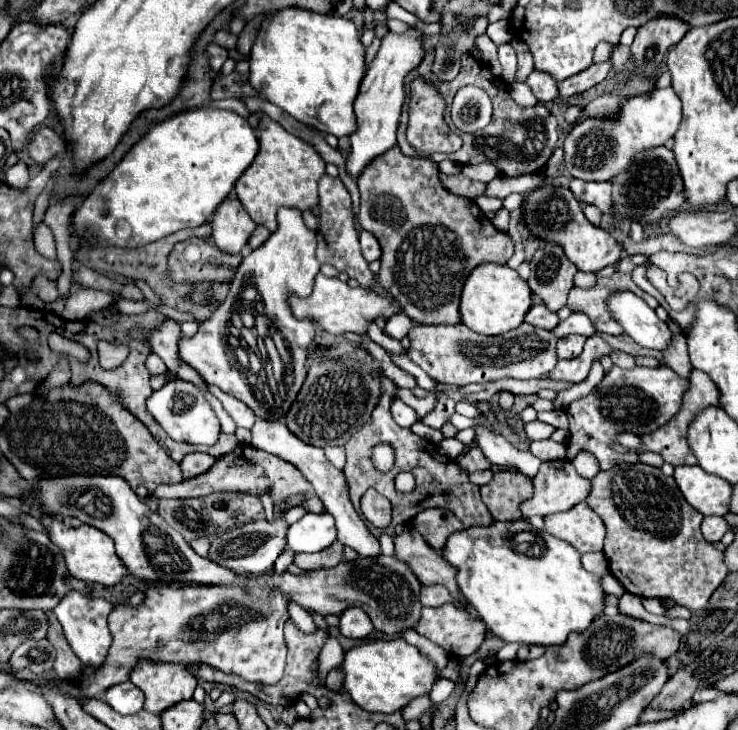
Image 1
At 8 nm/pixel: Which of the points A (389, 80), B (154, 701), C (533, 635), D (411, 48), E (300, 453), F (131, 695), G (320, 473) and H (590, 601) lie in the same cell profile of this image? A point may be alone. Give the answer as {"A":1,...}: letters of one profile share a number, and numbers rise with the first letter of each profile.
{"A":1,"B":2,"C":3,"D":1,"E":4,"F":5,"G":4,"H":3}

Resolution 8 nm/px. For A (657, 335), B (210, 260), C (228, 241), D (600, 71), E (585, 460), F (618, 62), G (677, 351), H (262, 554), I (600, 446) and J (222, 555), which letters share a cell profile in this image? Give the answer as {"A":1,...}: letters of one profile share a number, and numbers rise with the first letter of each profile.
{"A":1,"B":2,"C":3,"D":4,"E":5,"F":6,"G":7,"H":8,"I":9,"J":8}

